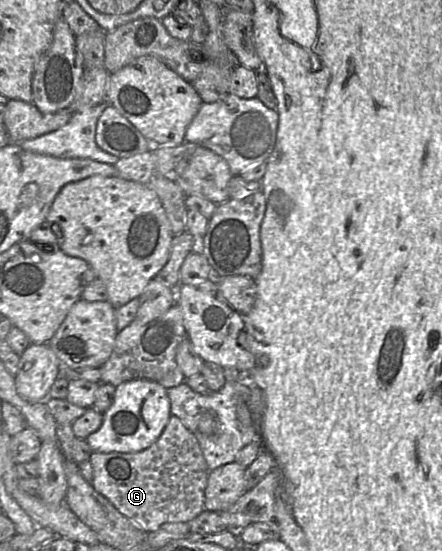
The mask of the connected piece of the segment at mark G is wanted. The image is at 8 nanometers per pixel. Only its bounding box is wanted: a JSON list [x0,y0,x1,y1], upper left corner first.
[89,415,210,532]

